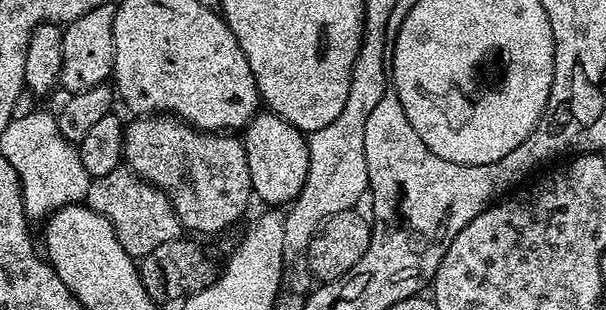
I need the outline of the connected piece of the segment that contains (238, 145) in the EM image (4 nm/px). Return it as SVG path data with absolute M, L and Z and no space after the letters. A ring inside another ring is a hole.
M144 114L131 125L127 125L124 134L124 155L122 157L123 163L127 165L131 171L135 172L140 179L152 184L159 190L164 192L166 198L172 203L172 208L176 212L176 217L180 219L181 225L185 229L188 228L192 232L220 232L223 228L228 228L244 211L248 208L248 203L253 203L254 193L252 190L252 183L250 182L250 166L246 162L246 150L244 149L243 143L239 139L235 140L235 135L232 134L221 134L218 132L201 132L198 128L193 128L191 124L185 124L183 120L171 115L171 114Z

